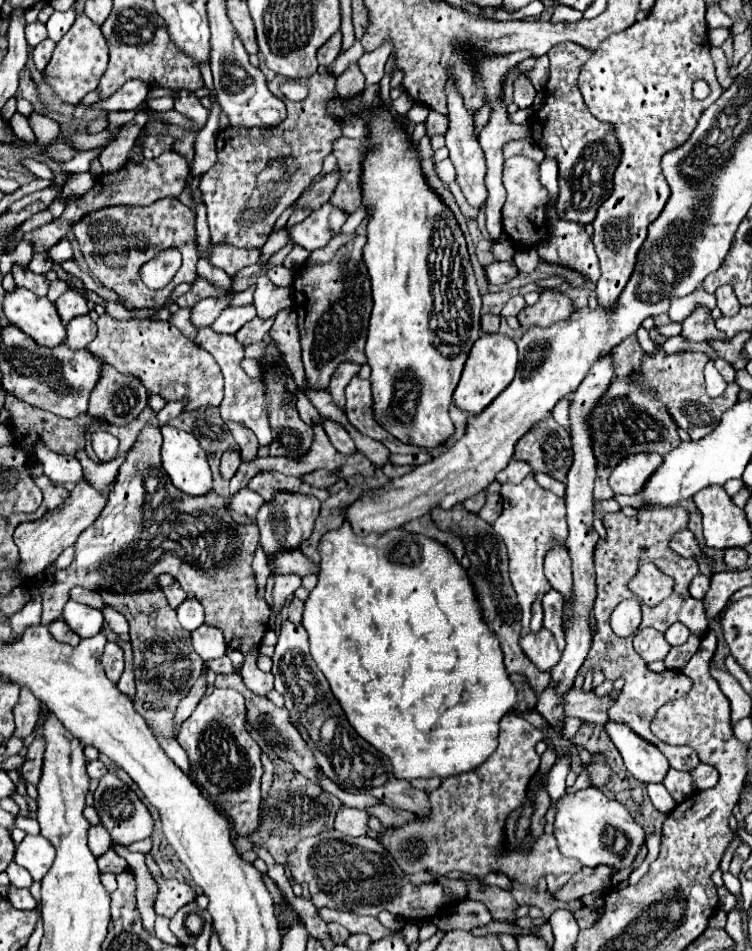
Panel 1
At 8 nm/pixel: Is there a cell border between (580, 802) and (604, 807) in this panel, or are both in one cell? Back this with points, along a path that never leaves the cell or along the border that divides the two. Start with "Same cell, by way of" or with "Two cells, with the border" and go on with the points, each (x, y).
Same cell, by way of (592, 810)

